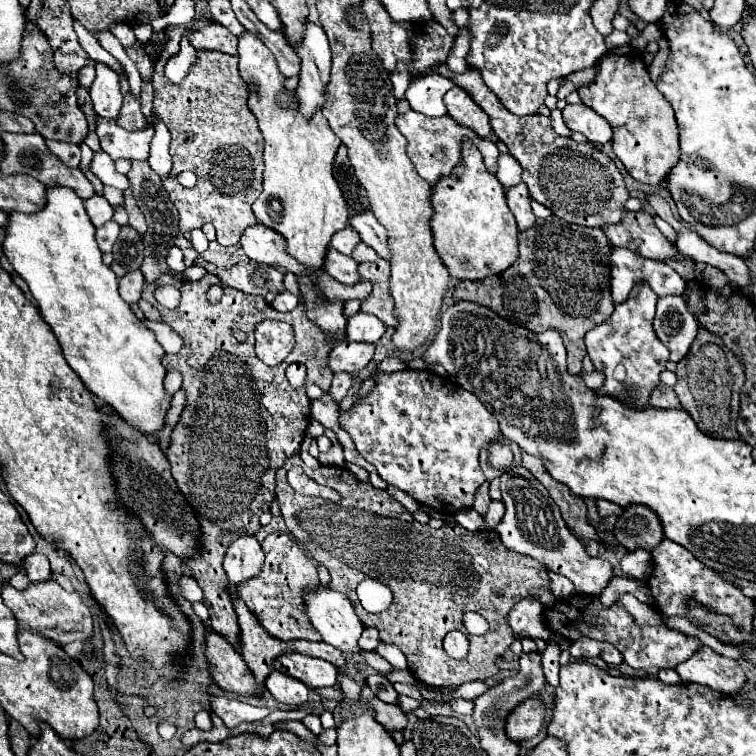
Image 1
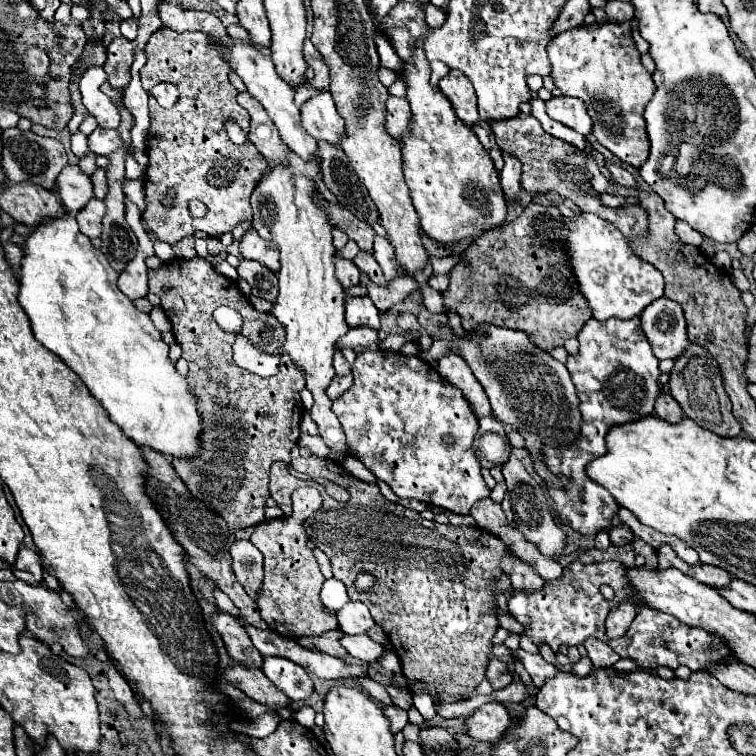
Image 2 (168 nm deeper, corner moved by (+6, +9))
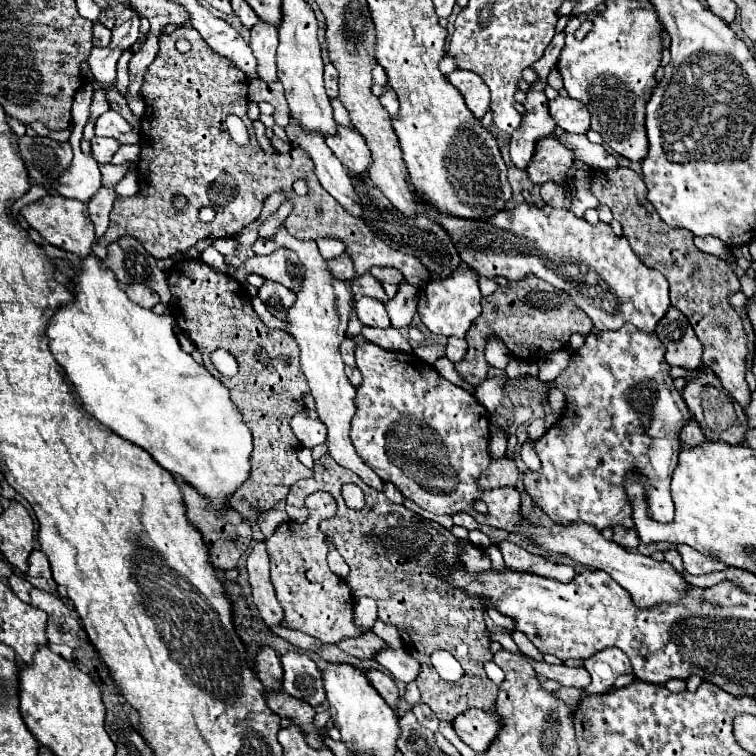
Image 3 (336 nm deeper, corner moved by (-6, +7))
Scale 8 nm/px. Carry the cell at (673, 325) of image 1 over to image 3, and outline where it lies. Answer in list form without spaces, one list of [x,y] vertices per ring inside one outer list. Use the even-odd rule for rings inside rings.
[[[674,306],[656,324],[656,336],[666,346],[666,362],[670,366],[684,366],[696,370],[702,364],[702,344],[696,338],[688,318]]]

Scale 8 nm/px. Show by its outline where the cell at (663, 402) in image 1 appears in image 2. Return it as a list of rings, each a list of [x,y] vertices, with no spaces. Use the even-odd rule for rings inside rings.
[[[664,390],[662,396],[656,400],[656,416],[666,422],[672,422],[672,424],[678,424],[680,418],[684,418],[682,408],[672,400],[668,390]]]

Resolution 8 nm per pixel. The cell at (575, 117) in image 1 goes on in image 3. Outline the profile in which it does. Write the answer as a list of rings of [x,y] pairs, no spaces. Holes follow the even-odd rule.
[[[562,98],[548,102],[550,116],[556,120],[556,124],[574,134],[586,134],[590,130],[590,114],[588,108],[582,106],[582,102],[576,102],[574,98]]]

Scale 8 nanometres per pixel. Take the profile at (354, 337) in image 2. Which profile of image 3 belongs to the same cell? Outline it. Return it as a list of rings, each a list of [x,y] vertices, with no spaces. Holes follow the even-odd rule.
[[[364,326],[362,328],[362,336],[372,342],[372,344],[378,344],[380,348],[384,350],[400,350],[400,352],[410,352],[412,346],[408,344],[408,340],[396,330],[396,328],[370,328],[370,326]]]

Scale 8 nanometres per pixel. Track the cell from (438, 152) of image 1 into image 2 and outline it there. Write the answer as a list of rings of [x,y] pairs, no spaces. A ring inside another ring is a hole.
[[[388,96],[388,100],[386,100],[386,130],[388,130],[390,136],[400,140],[402,132],[408,130],[410,116],[412,114],[410,114],[406,98]]]

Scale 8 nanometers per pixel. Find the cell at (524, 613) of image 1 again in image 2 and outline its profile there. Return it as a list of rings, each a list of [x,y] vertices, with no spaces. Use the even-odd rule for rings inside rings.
[[[504,556],[504,560],[500,560],[500,568],[510,578],[514,590],[534,592],[544,586],[544,580],[540,578],[540,574],[530,564],[526,564],[522,560],[516,560],[516,558],[512,560],[512,558]]]

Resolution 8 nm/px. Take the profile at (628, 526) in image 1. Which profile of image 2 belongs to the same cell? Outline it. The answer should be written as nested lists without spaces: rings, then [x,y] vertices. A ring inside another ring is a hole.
[[[620,524],[620,526],[616,526],[616,528],[610,528],[610,542],[614,544],[614,546],[624,546],[624,544],[628,544],[628,542],[632,542],[634,540],[634,534],[632,534],[632,530],[628,528],[628,526],[624,526],[624,524]]]

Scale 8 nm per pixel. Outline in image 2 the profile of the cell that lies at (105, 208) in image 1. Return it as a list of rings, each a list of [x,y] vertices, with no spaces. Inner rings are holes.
[[[66,164],[64,170],[58,176],[58,194],[68,212],[76,214],[80,208],[84,208],[84,202],[88,202],[92,194],[92,182],[90,178],[74,164]]]

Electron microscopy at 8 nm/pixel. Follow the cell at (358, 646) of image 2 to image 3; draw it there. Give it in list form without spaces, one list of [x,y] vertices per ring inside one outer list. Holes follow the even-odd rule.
[[[380,650],[380,654],[376,654],[374,658],[378,664],[382,664],[396,680],[400,682],[412,682],[416,680],[418,676],[418,670],[420,670],[420,664],[410,656],[406,654],[406,650]]]

